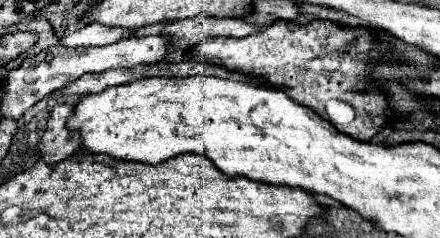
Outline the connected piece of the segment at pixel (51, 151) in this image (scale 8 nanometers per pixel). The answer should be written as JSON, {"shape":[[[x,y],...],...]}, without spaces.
{"shape":[[[59,103],[53,107],[47,121],[47,131],[39,143],[41,159],[45,163],[59,163],[69,155],[81,151],[81,137],[67,129],[67,119],[75,111],[73,103]]]}

